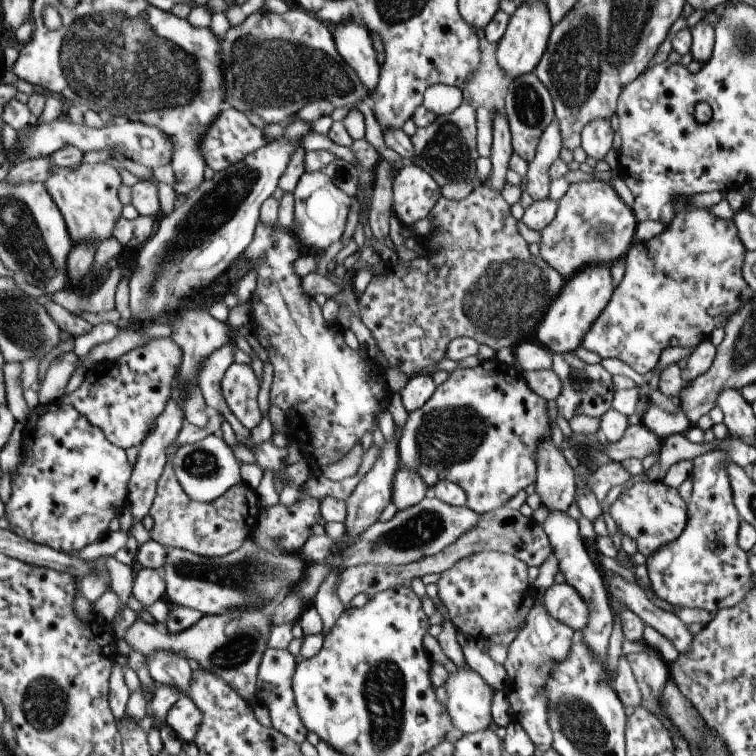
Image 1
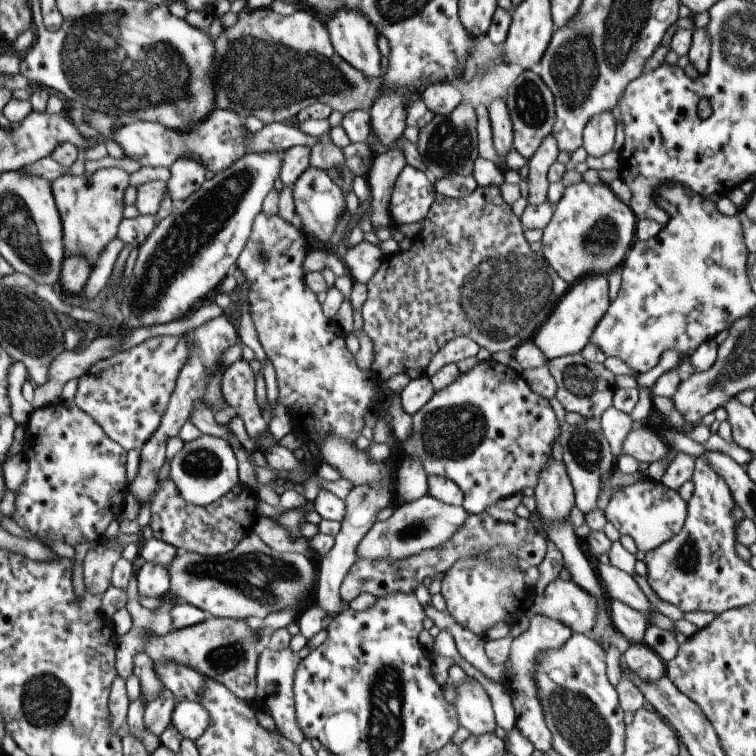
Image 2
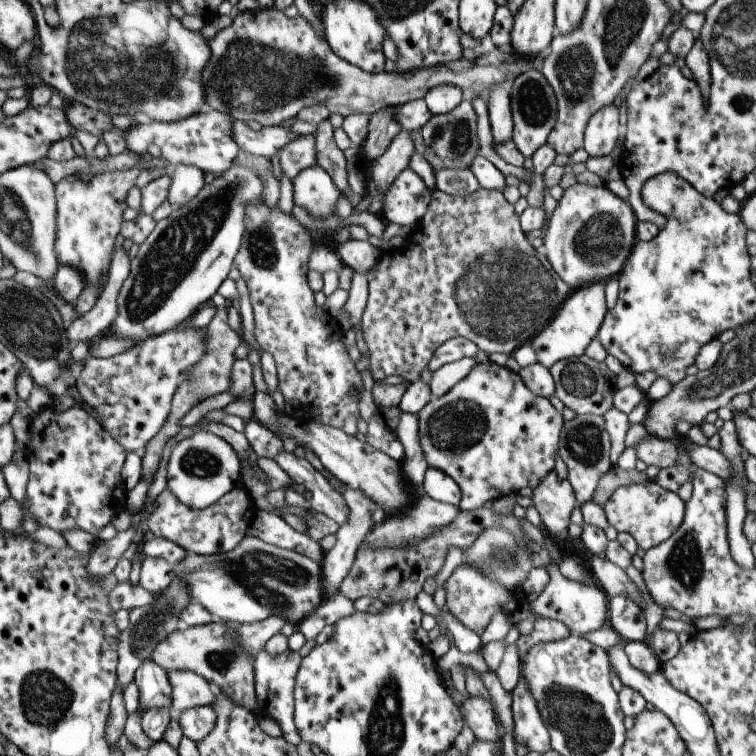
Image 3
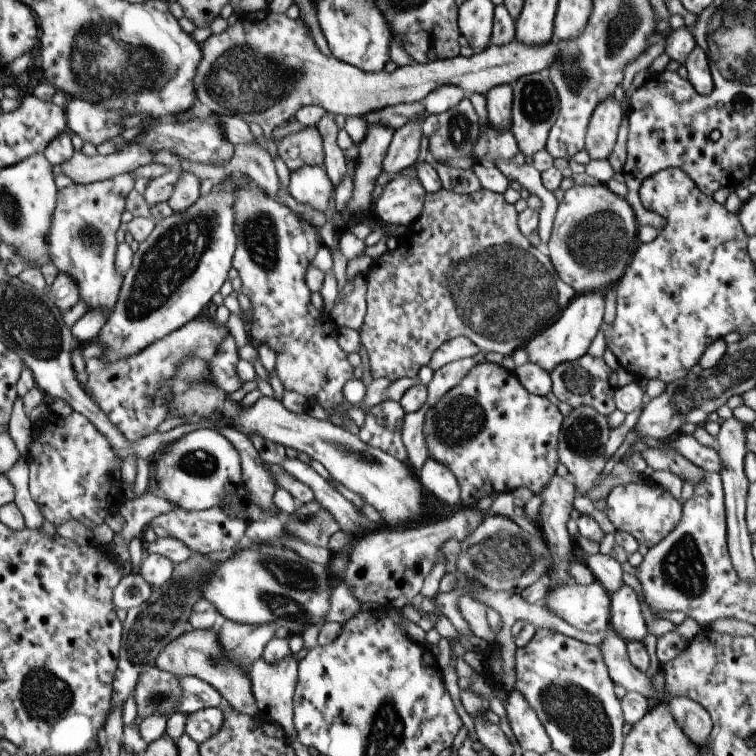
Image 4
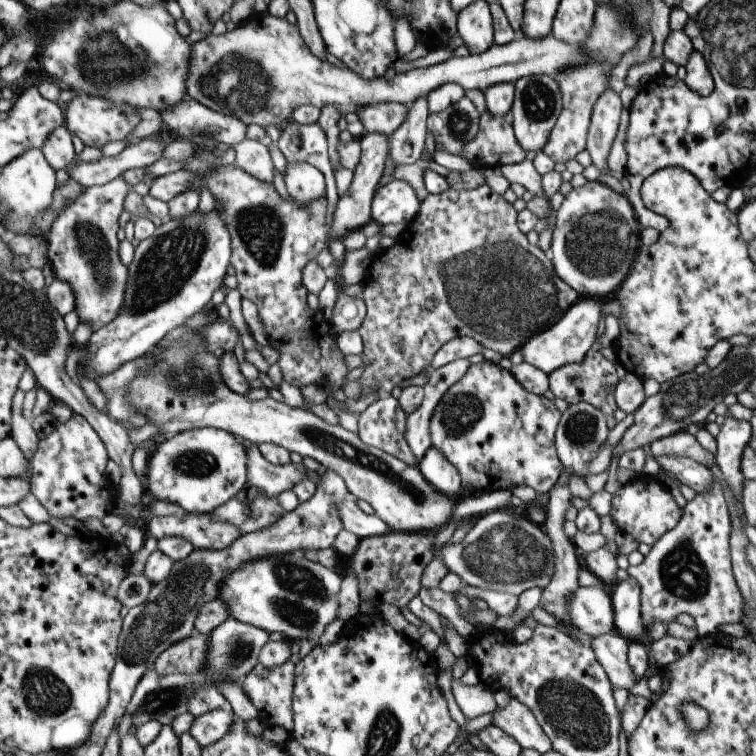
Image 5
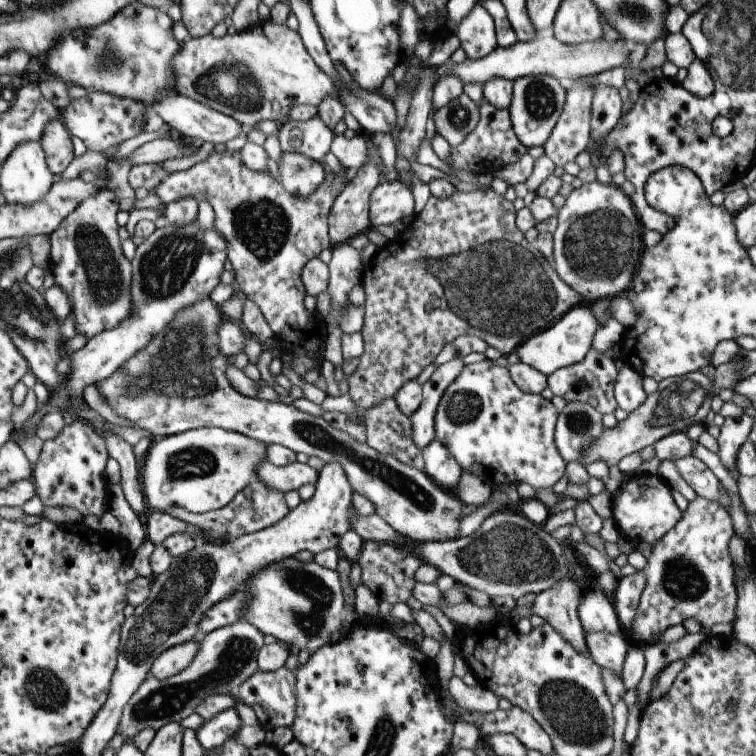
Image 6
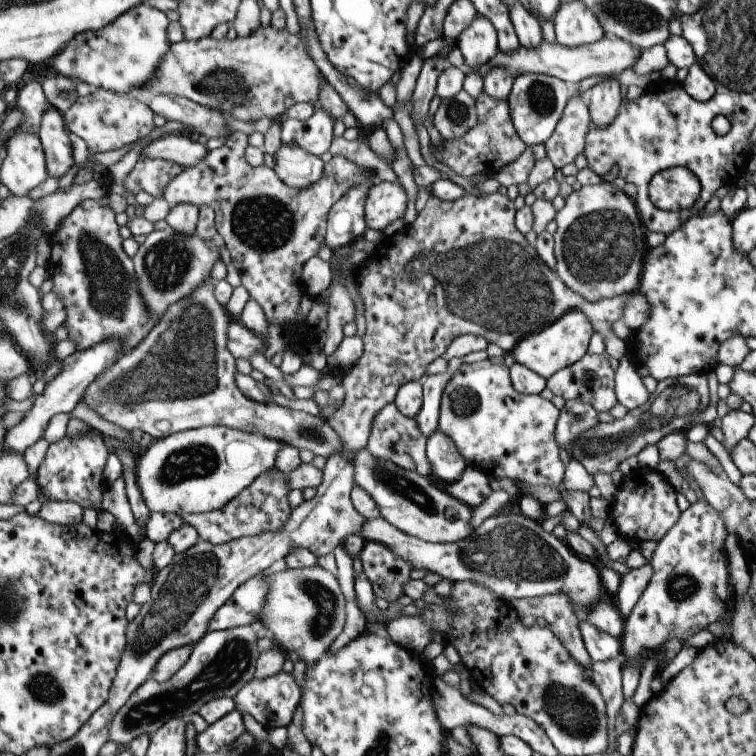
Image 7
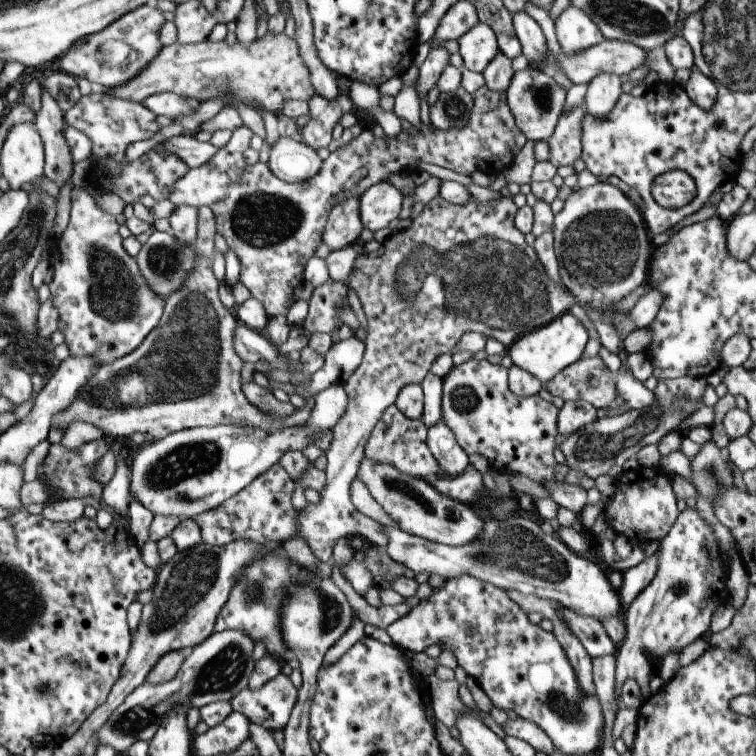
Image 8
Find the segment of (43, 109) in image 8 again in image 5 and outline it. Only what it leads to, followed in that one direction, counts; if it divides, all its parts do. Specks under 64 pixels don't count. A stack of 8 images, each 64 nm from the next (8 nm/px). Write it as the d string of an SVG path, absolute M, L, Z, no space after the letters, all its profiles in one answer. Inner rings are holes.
M62 125L54 129L41 146L40 152L53 171L65 170L74 160L76 155L72 148L71 136L65 126Z

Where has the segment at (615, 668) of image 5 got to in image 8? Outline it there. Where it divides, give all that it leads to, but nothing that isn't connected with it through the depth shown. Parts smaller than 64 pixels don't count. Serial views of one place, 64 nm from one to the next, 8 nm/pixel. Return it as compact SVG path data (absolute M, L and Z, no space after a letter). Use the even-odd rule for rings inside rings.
M565 608L560 613L565 625L583 646L590 659L604 655L615 655L617 646L608 638L597 619L574 614Z

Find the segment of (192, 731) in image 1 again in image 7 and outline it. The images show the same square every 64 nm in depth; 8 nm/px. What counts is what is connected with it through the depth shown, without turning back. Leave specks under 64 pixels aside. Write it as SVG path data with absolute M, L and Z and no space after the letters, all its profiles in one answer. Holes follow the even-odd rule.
M234 709L215 723L208 725L203 732L197 734L196 744L199 752L211 754L223 745L229 748L237 736L245 731L240 714Z

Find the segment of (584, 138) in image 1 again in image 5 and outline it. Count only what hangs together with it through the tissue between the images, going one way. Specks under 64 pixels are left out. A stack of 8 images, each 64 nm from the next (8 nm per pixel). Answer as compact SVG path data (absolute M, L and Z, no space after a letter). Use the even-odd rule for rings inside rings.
M611 88L603 92L600 98L597 98L592 107L584 150L589 153L591 163L595 168L601 170L599 183L624 196L625 194L619 181L608 175L607 171L609 170L607 170L606 163L609 150L617 134L621 109L621 100Z

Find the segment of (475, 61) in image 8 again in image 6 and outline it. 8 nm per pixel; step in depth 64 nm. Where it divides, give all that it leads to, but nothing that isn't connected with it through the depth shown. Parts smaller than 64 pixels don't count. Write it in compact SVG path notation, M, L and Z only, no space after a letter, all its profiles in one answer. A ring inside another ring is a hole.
M477 3L454 28L460 48L467 59L475 61L496 48L495 30L491 16Z

